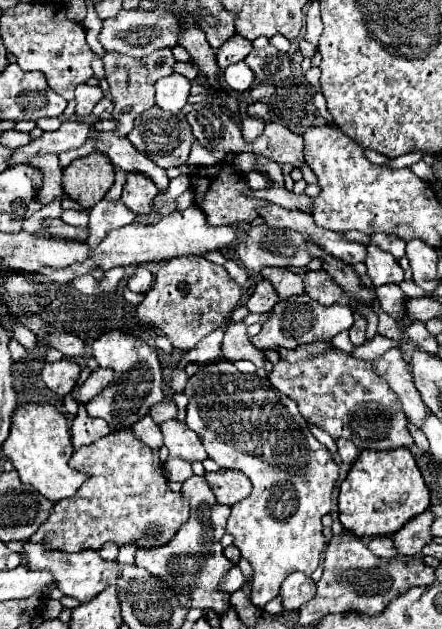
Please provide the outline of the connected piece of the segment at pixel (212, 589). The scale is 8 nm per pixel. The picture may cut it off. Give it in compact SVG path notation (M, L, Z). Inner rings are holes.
M192 475L182 483L182 497L190 503L190 519L174 533L174 537L160 547L138 547L134 565L148 569L154 577L166 583L178 597L182 607L198 607L212 609L216 613L226 611L230 593L220 591L220 583L226 573L232 569L232 561L224 557L224 547L220 545L220 537L226 533L226 521L230 516L230 507L216 503L214 493L206 487L204 477Z

